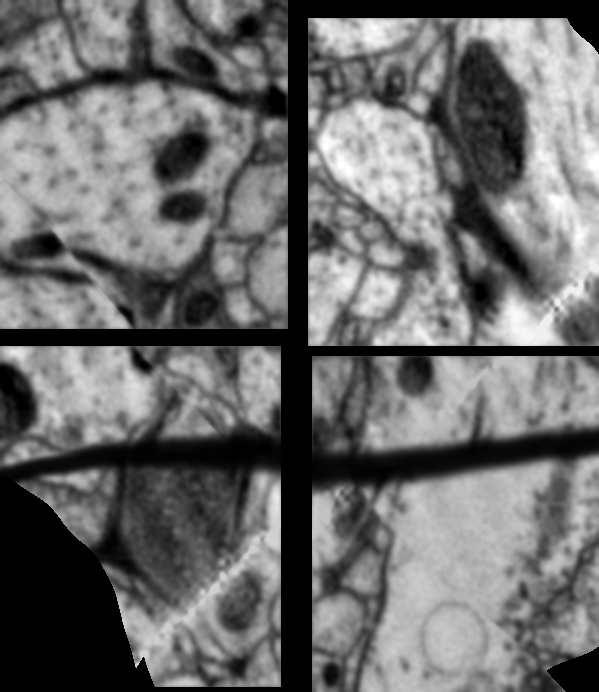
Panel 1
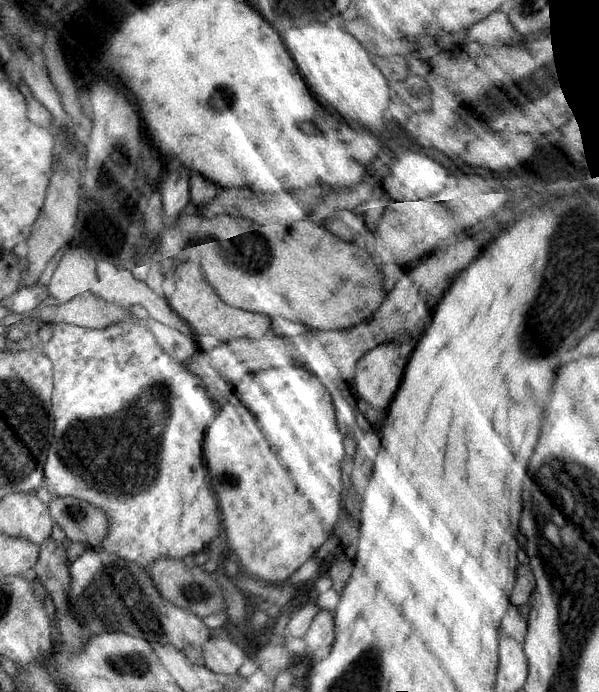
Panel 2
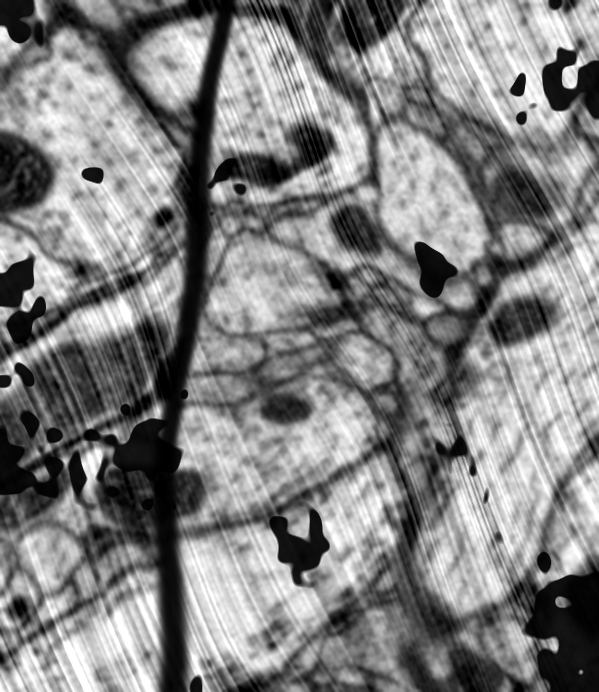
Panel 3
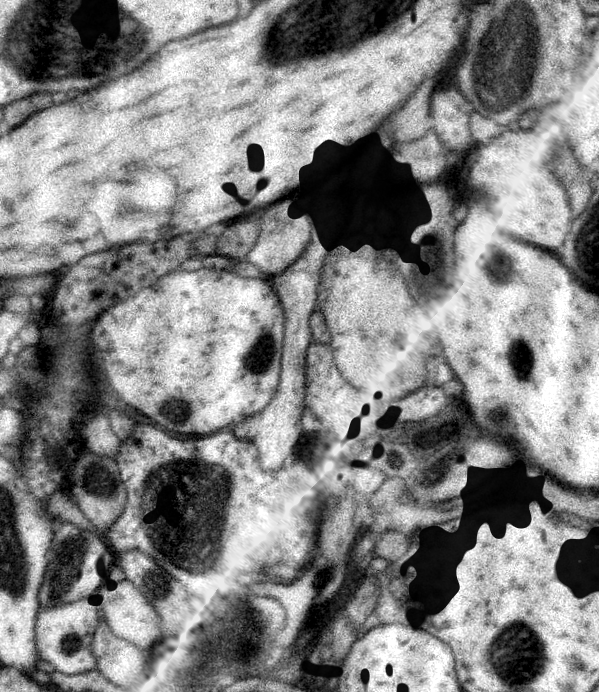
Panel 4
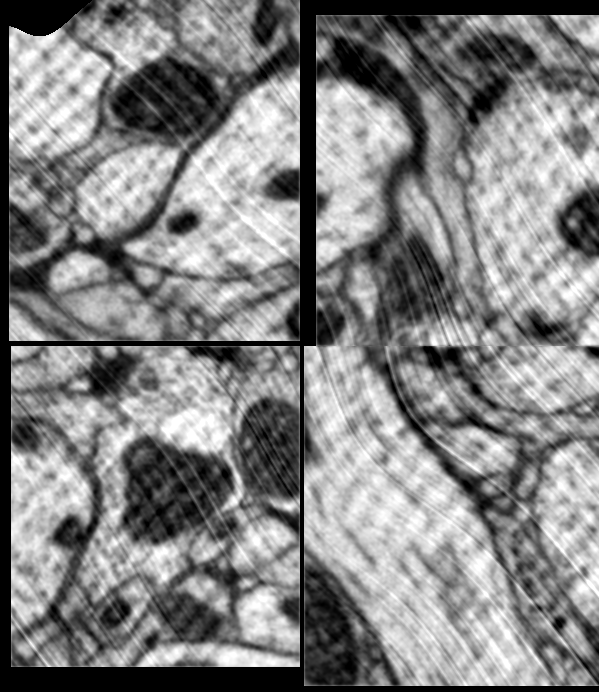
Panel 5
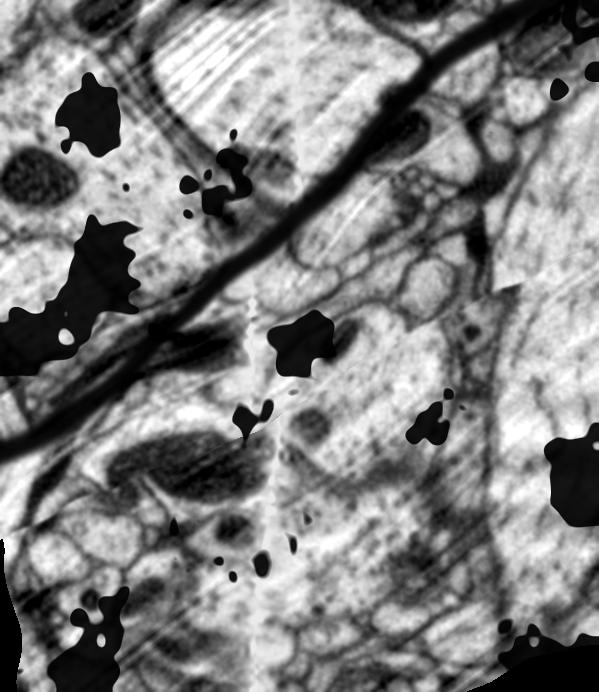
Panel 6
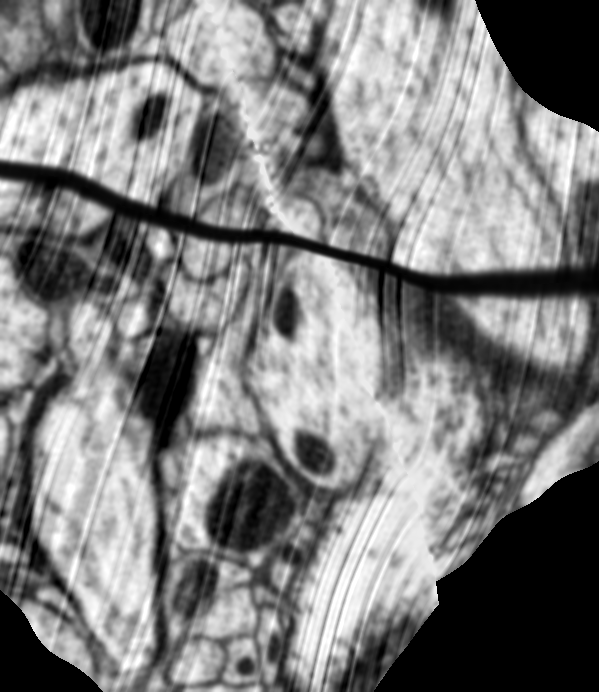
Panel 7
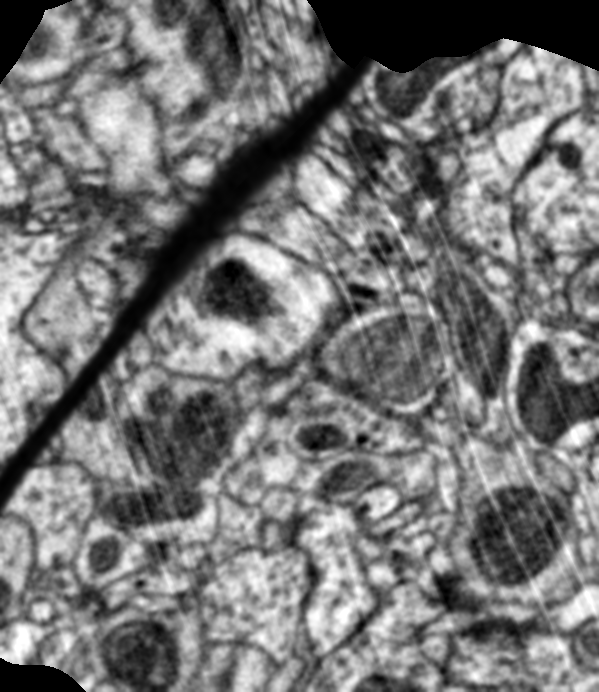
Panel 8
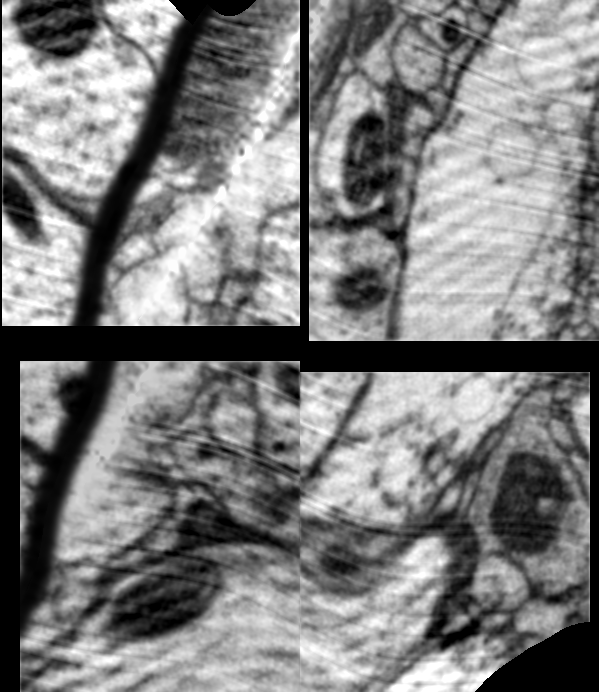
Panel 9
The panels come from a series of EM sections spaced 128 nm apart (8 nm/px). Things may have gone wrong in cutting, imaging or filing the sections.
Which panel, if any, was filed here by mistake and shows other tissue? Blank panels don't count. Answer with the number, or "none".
8

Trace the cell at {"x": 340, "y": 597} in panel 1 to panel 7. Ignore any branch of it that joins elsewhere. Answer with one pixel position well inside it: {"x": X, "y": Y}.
{"x": 235, "y": 612}

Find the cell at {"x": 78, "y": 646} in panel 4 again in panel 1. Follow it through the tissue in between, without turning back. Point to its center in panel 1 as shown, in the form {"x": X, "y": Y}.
{"x": 326, "y": 673}

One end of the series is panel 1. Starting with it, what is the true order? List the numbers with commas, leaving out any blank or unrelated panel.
1, 9, 3, 7, 6, 4, 5, 2

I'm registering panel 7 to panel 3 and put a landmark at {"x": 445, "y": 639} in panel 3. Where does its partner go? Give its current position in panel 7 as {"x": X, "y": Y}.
{"x": 573, "y": 318}

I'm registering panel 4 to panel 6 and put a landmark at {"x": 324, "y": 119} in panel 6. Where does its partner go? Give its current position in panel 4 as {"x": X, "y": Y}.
{"x": 502, "y": 354}

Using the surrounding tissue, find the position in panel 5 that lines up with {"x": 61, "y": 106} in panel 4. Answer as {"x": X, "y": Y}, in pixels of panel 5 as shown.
{"x": 381, "y": 647}

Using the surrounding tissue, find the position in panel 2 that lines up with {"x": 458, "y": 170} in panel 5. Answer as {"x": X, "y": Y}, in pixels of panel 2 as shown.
{"x": 45, "y": 118}

